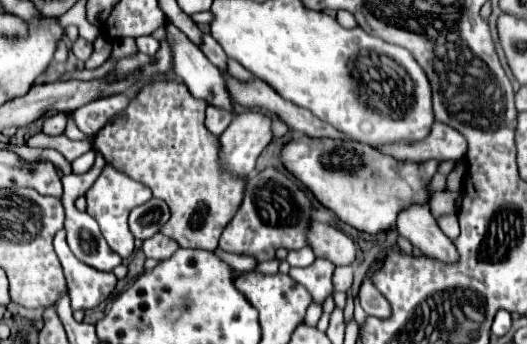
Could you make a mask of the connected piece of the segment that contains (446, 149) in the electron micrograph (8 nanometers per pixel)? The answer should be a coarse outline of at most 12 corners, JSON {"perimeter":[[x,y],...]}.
{"perimeter":[[434,123],[418,143],[378,147],[398,161],[460,161],[466,139]]}

